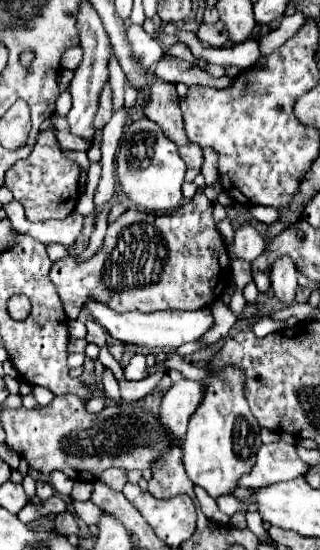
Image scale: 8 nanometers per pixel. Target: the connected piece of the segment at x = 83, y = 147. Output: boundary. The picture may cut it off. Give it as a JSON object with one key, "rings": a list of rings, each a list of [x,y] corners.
{"rings":[[[55,114],[55,116],[51,118],[51,128],[53,128],[53,132],[55,132],[55,138],[57,138],[61,150],[65,150],[65,152],[69,152],[69,150],[87,152],[87,150],[91,148],[91,142],[89,142],[89,140],[71,134],[69,124],[67,124],[67,118]]]}

